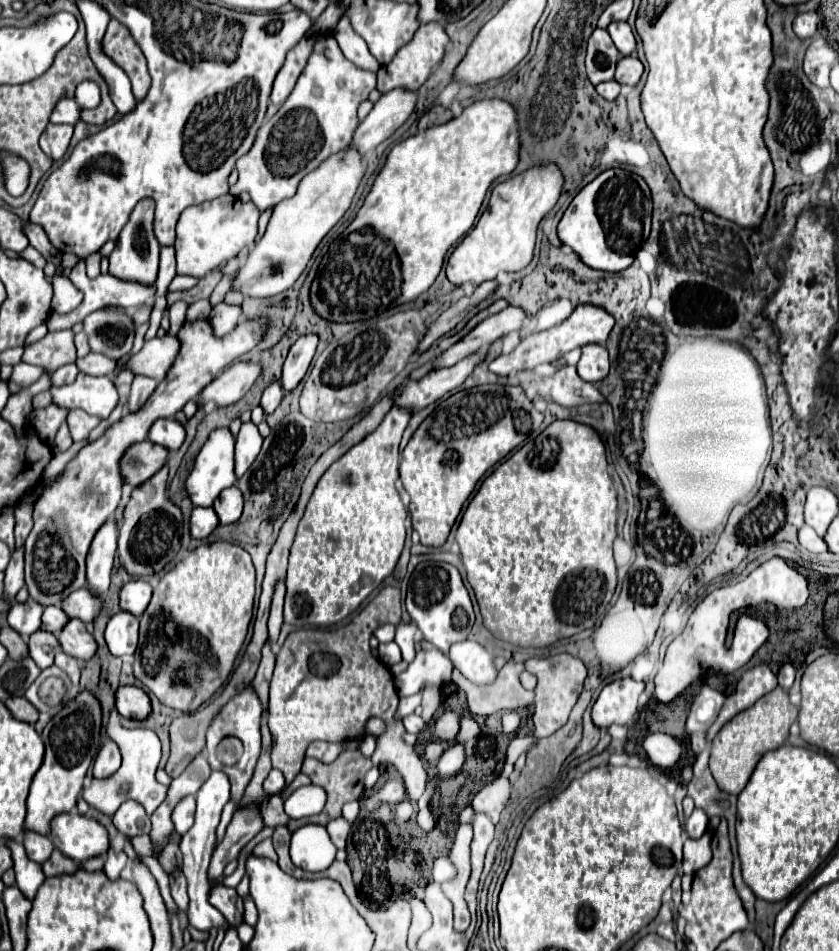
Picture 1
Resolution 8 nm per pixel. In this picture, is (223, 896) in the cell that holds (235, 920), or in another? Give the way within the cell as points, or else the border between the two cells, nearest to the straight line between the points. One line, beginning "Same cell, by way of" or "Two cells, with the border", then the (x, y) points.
Same cell, by way of (224, 909)

